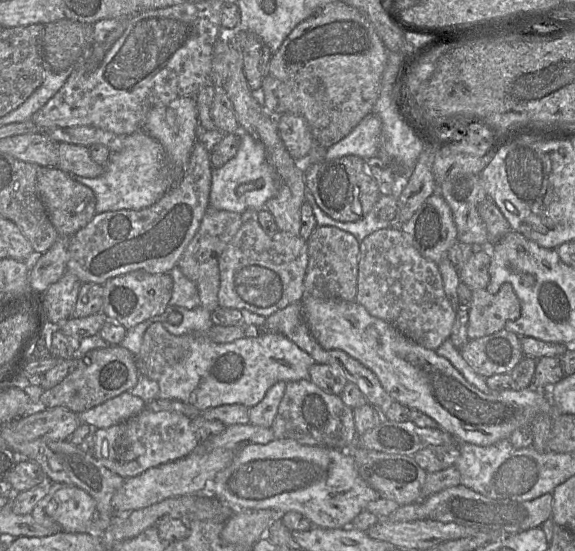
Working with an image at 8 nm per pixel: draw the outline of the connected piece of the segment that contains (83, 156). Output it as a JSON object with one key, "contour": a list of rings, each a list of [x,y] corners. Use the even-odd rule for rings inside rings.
{"contour":[[[59,143],[57,167],[68,173],[86,178],[103,174],[105,165],[96,163],[87,147],[71,143]]]}

